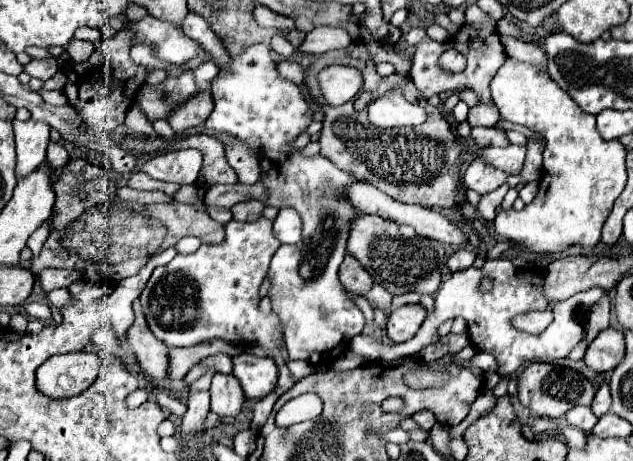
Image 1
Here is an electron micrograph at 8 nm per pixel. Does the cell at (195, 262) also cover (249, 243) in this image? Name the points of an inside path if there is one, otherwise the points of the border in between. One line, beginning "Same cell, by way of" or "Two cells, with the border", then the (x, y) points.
Same cell, by way of (224, 267), (240, 266)

